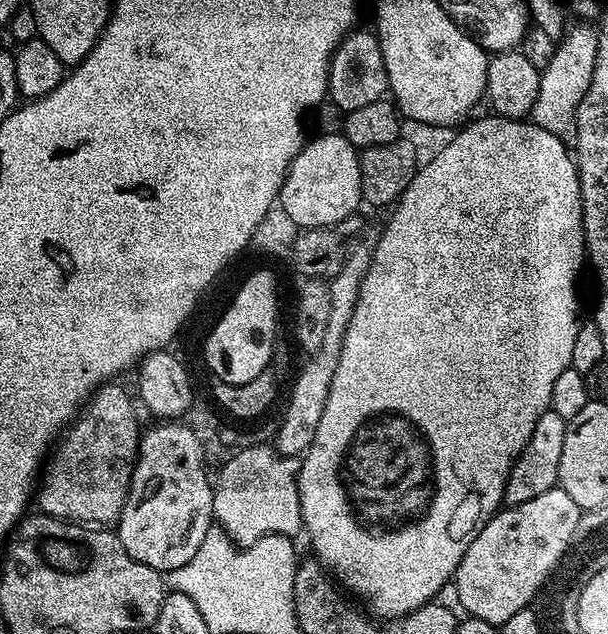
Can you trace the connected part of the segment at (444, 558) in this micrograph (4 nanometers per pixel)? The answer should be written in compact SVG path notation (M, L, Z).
M488 115L483 117L482 120L470 119L460 131L453 134L458 134L458 136L451 137L438 150L437 156L431 157L426 164L424 161L418 167L415 178L411 178L407 190L392 209L392 212L394 211L393 217L386 222L377 246L373 246L371 250L369 268L365 271L365 277L359 290L359 298L355 302L355 314L351 314L351 322L345 331L343 350L339 354L339 362L335 366L335 378L331 378L331 386L327 394L327 406L323 406L323 418L319 418L319 430L315 430L315 438L311 442L311 446L299 460L297 485L299 486L301 522L304 535L309 535L309 544L313 547L314 552L312 552L312 555L322 568L331 573L332 579L350 597L360 601L374 617L397 616L396 618L404 618L407 614L419 610L419 606L436 601L442 586L450 583L456 577L459 562L463 562L463 554L467 554L467 546L471 546L471 542L475 542L475 538L481 533L483 526L487 526L489 519L497 515L502 507L507 478L511 474L513 464L519 458L521 451L527 446L527 442L531 442L531 434L535 434L535 426L539 422L539 418L543 418L543 414L550 411L551 390L555 387L559 374L563 374L563 370L571 367L571 349L575 346L575 334L579 334L583 323L581 300L577 297L577 279L581 276L581 267L586 267L587 264L585 231L583 230L585 215L581 205L581 183L579 182L574 153L570 151L565 142L557 138L555 134L551 134L550 131L535 124L532 119L512 120L506 116Z

